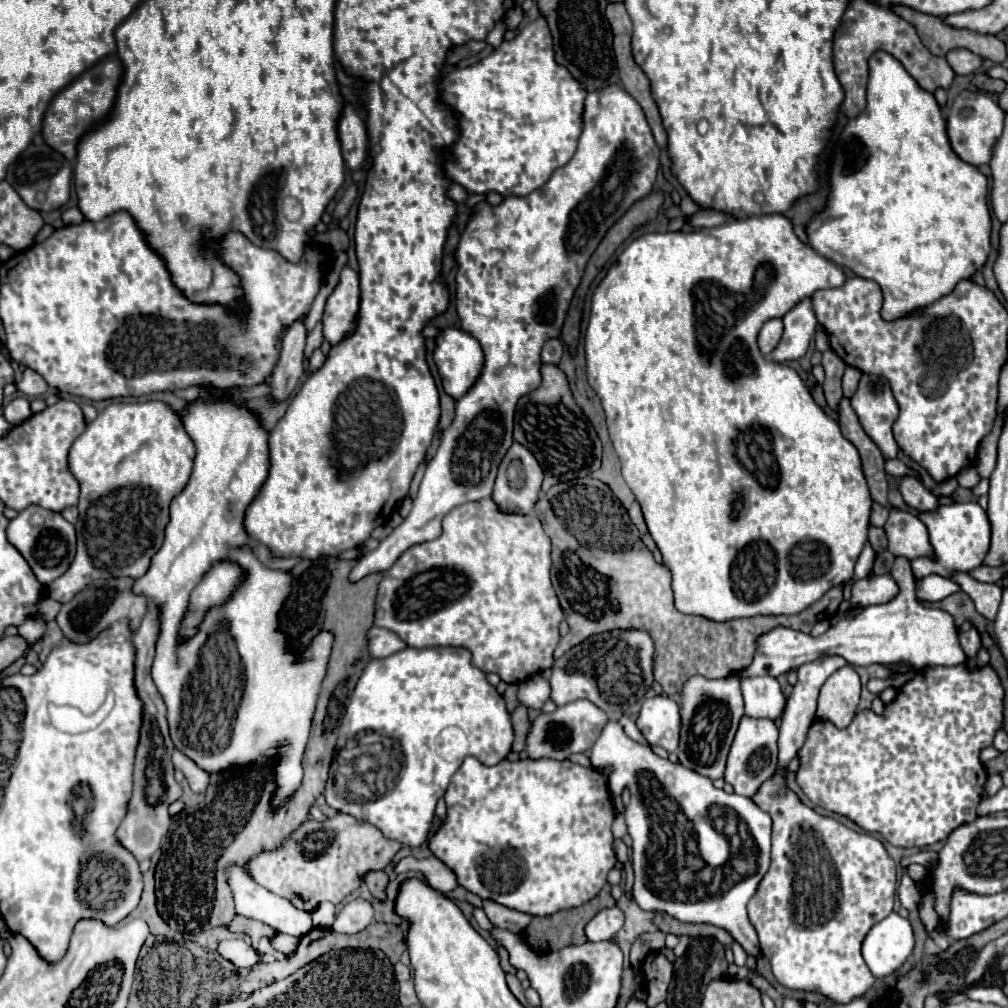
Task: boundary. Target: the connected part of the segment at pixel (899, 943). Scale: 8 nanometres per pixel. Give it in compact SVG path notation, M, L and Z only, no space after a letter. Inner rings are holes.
M896 912L874 924L862 944L862 956L874 976L888 976L896 972L912 954L912 950L912 926Z

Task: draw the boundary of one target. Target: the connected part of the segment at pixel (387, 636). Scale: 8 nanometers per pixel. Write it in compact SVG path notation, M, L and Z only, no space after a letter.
M372 626L366 634L368 638L368 652L370 652L370 658L386 658L402 648L406 648L406 644L390 630L386 628L378 628L378 626Z

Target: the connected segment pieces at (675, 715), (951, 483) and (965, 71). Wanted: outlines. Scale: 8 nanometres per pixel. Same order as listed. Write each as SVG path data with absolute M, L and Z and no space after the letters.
M660 694L642 702L636 726L650 746L676 752L680 736L680 708L673 698Z
M955 477L949 478L941 483L938 483L932 490L936 497L951 495L958 487L958 482Z
M966 48L950 50L950 52L946 54L946 60L948 60L950 68L952 68L956 74L962 74L962 76L974 74L974 72L980 68L980 64L982 64L982 58L976 56L976 54L972 54L972 52L966 50Z

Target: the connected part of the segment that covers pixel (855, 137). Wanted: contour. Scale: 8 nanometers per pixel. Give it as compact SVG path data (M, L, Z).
M874 52L868 60L870 66L870 80L868 80L868 106L864 112L860 112L856 118L848 120L848 124L844 126L840 138L838 138L838 160L842 166L838 166L836 170L828 172L828 184L830 184L830 192L828 192L828 206L814 214L812 220L806 224L806 234L808 234L808 242L810 246L826 256L828 260L832 260L838 266L850 268L856 276L862 278L870 278L874 282L880 284L882 294L884 294L884 304L882 304L882 318L884 320L896 320L912 310L930 306L932 302L936 302L938 298L950 294L954 290L954 286L964 280L964 278L972 278L976 270L980 270L990 254L990 210L988 210L988 178L982 176L982 172L972 166L962 162L956 152L950 148L950 140L946 134L946 120L940 112L940 106L934 98L932 92L926 92L924 88L918 86L918 82L906 72L906 68L888 52Z

